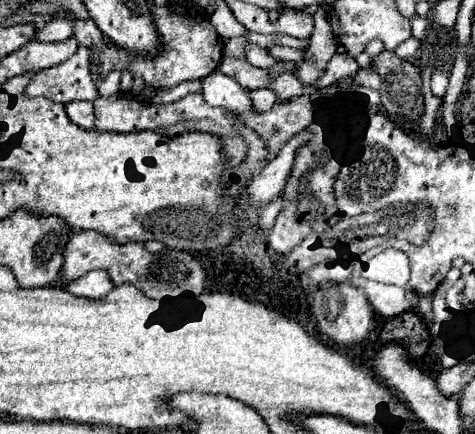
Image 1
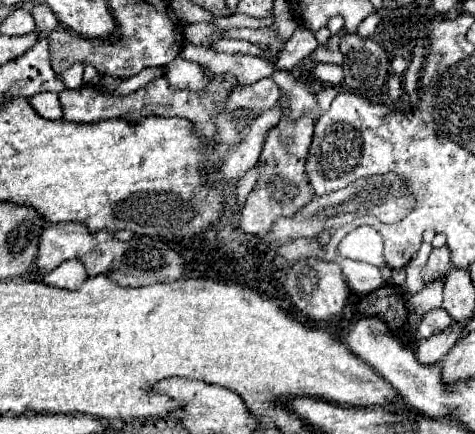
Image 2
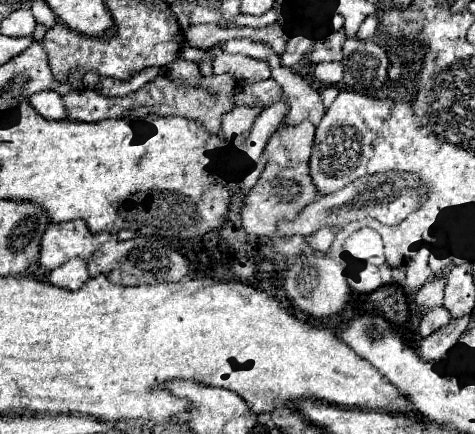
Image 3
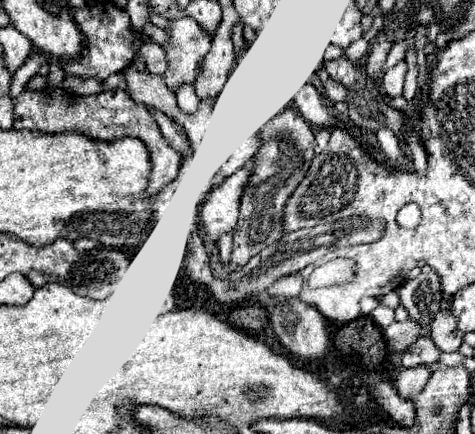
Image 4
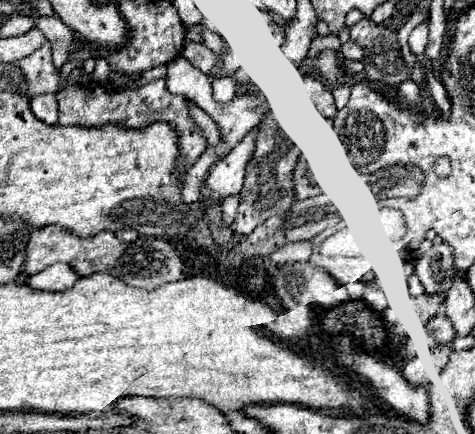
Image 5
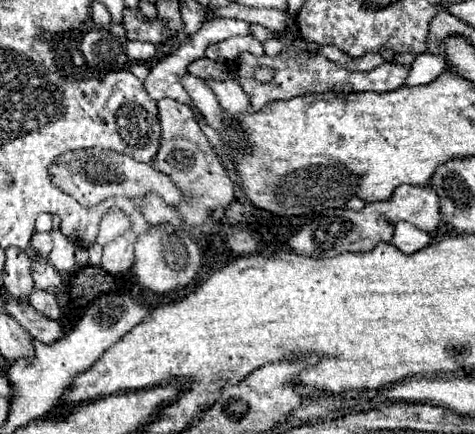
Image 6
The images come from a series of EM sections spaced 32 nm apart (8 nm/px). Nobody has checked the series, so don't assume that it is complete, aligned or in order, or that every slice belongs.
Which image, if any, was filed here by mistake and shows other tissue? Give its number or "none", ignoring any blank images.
none

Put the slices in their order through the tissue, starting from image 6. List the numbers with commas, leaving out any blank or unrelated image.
6, 3, 2, 1, 5, 4

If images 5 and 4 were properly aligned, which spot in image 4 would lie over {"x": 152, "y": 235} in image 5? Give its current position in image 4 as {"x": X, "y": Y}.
{"x": 110, "y": 246}

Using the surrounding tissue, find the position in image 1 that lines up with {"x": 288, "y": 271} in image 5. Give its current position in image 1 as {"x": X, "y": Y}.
{"x": 329, "y": 293}

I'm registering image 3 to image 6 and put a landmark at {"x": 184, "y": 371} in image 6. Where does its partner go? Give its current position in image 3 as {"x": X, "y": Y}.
{"x": 304, "y": 394}

